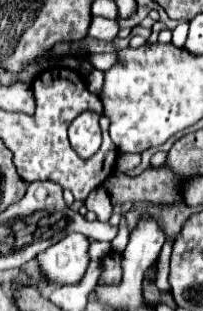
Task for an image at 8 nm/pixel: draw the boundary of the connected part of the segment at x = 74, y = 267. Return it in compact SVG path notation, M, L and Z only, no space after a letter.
M69 233L69 237L63 237L61 243L51 245L45 253L39 253L37 259L47 281L55 285L77 283L89 263L87 247L87 237L81 237L81 233Z

